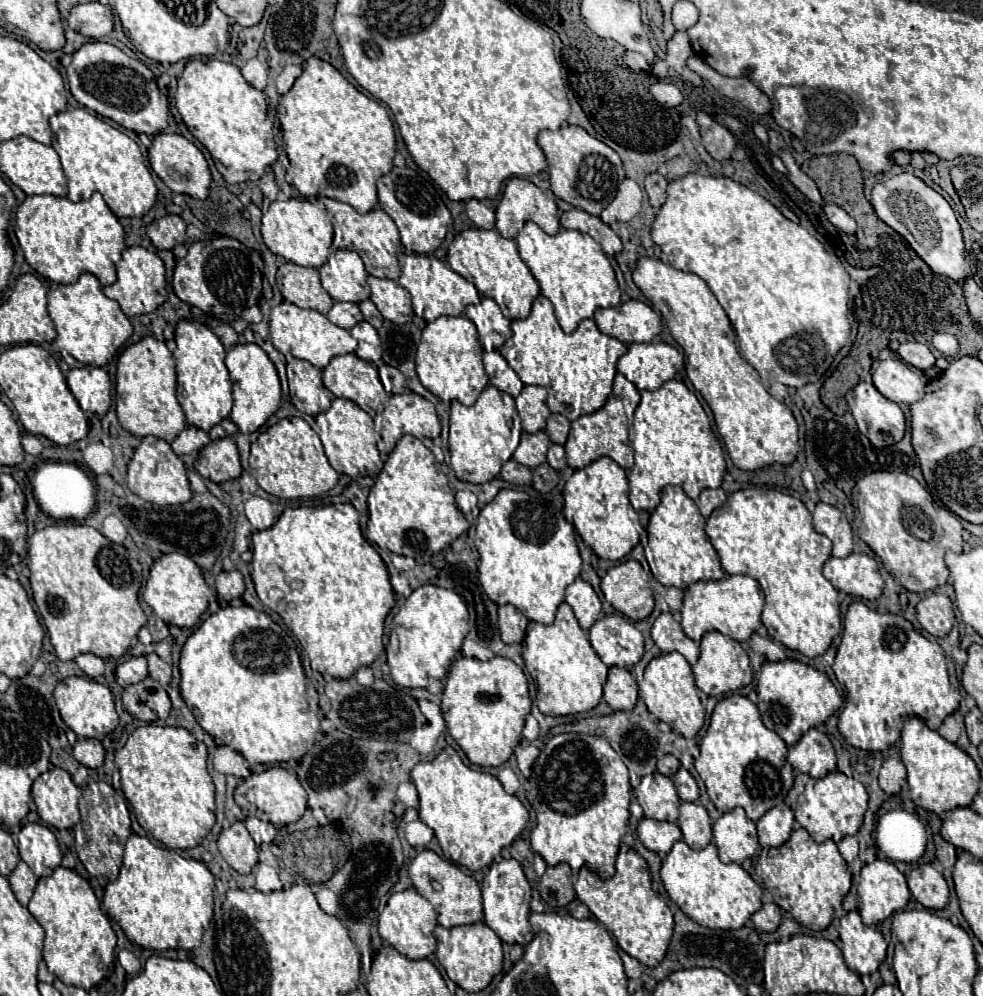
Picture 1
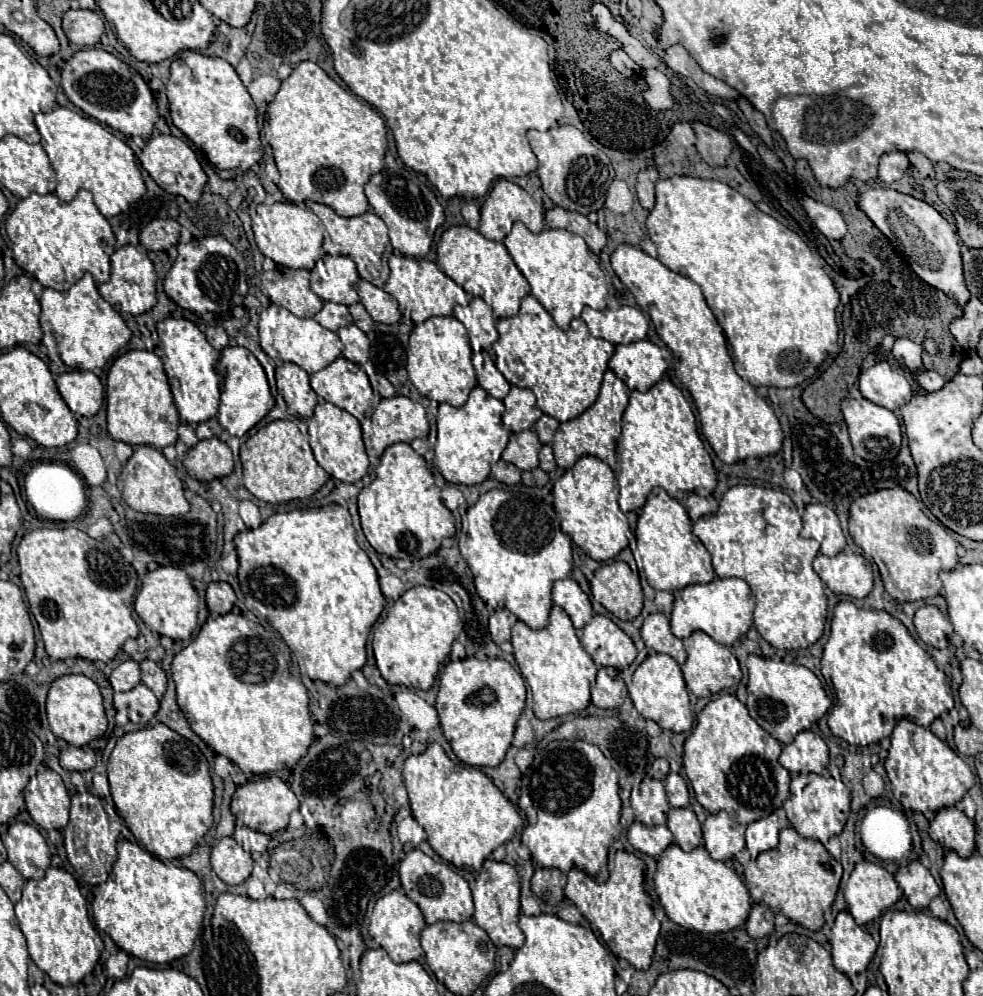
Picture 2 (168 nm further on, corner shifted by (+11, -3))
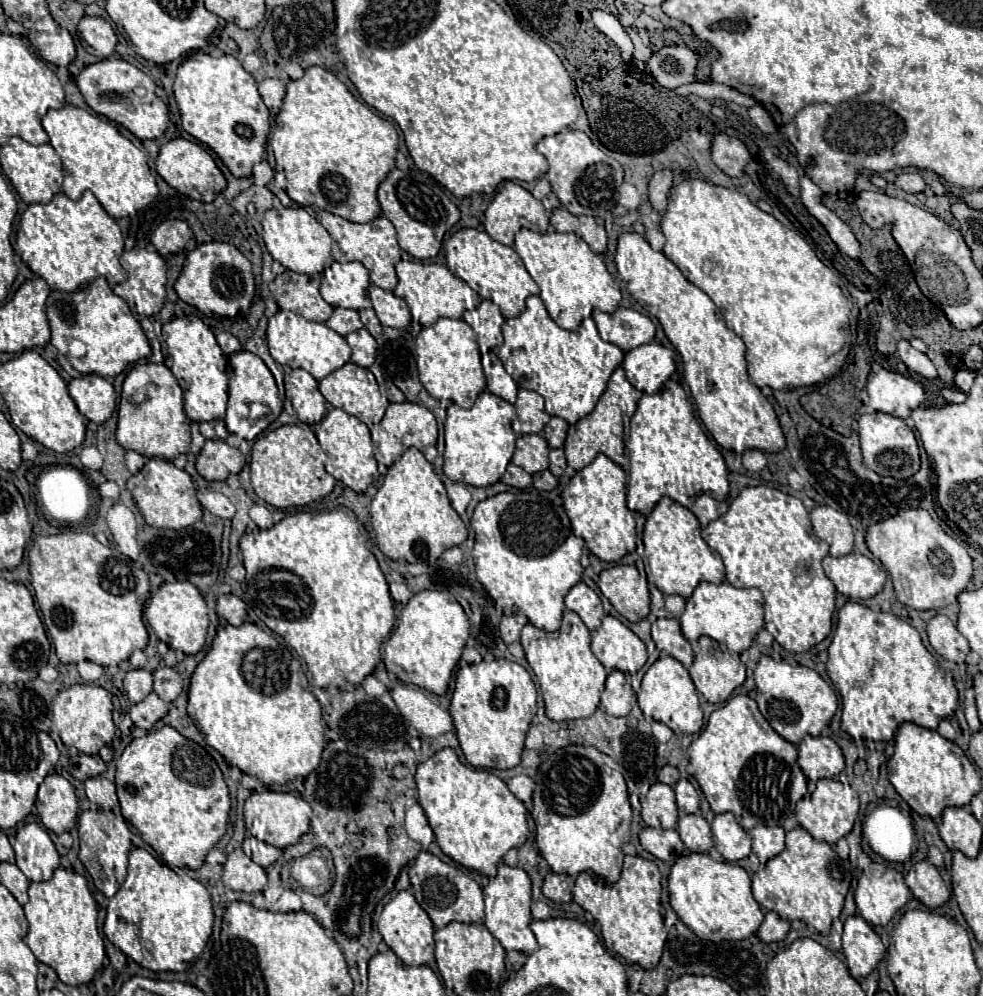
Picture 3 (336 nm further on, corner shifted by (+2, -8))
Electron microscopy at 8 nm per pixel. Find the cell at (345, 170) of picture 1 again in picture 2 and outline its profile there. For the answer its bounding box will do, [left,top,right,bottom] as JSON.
[264,62,387,216]

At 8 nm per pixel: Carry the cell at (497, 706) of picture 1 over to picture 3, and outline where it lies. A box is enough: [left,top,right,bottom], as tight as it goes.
[449,659,537,769]

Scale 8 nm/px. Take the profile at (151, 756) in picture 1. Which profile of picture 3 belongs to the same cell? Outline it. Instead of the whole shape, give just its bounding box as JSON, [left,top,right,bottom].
[117,727,229,869]

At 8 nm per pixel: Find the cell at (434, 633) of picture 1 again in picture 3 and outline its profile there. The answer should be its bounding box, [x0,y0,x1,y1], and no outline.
[385,589,469,695]

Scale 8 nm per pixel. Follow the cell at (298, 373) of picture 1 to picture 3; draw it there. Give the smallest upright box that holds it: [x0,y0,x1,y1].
[284,369,327,425]

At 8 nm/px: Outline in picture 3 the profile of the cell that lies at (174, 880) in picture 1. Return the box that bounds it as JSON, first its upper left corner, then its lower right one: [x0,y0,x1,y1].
[103,849,213,971]

